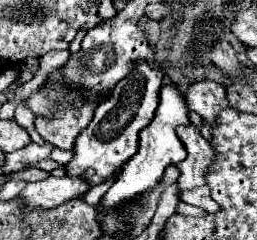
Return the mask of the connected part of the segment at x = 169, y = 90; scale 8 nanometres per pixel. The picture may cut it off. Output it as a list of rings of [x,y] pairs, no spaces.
[[[165,85],[159,93],[159,99],[161,101],[159,101],[159,107],[157,107],[157,113],[155,113],[151,125],[147,125],[147,129],[143,129],[143,133],[139,133],[139,151],[135,153],[135,157],[131,157],[131,161],[127,161],[127,165],[123,165],[119,179],[103,195],[103,199],[99,203],[101,209],[115,211],[115,209],[143,197],[145,193],[149,193],[151,189],[155,189],[159,185],[159,181],[163,179],[163,173],[169,165],[177,165],[187,157],[185,147],[175,133],[175,129],[179,125],[189,125],[189,117],[187,117],[189,109],[185,105],[185,95],[177,89],[177,85]]]

